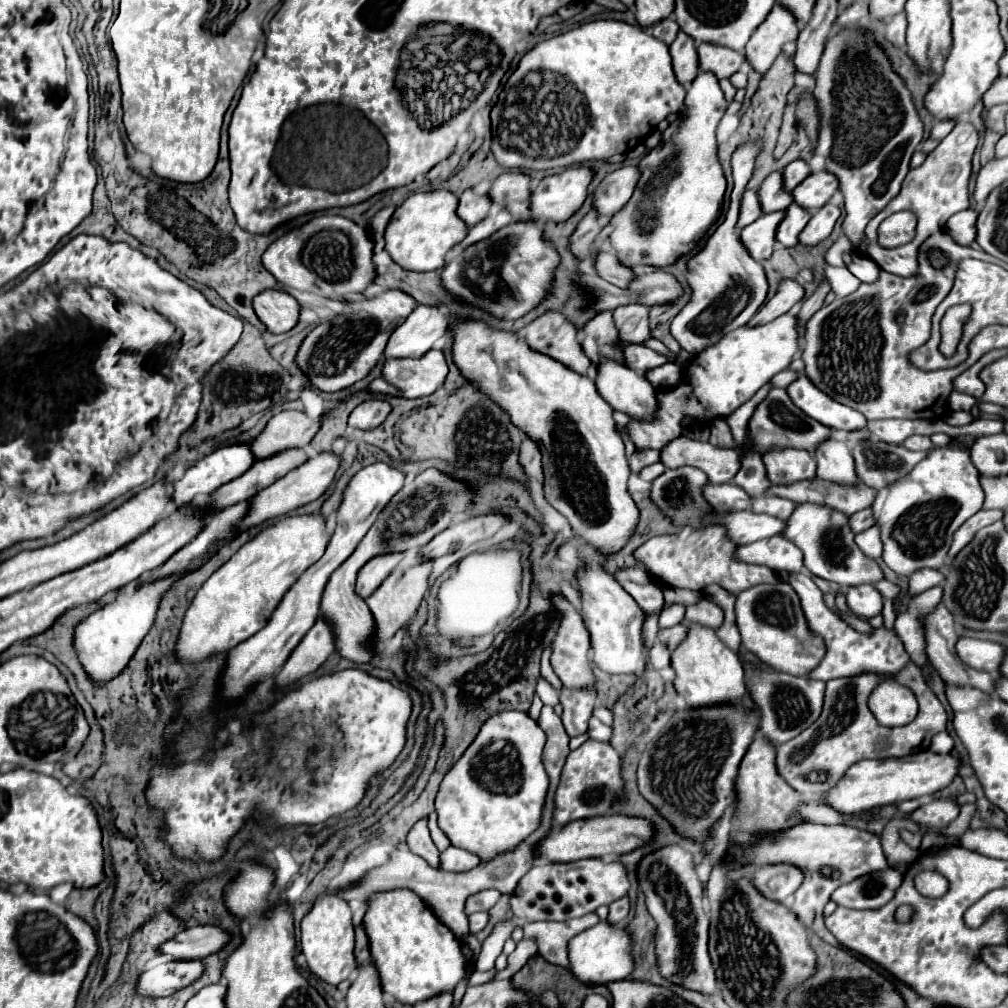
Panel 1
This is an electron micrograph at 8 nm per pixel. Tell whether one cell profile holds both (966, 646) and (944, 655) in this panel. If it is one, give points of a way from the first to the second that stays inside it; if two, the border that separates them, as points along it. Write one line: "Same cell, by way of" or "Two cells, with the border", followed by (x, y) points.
Two cells, with the border (959, 635), (959, 640), (955, 645), (955, 653), (965, 666), (997, 676)

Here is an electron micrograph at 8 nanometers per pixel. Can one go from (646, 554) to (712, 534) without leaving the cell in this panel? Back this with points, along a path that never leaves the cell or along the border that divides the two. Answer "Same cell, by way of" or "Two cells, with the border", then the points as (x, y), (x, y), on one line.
Same cell, by way of (672, 563), (711, 534)

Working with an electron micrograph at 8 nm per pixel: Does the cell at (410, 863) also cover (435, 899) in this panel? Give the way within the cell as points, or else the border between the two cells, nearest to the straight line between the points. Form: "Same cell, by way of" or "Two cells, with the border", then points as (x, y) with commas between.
Same cell, by way of (436, 884)

